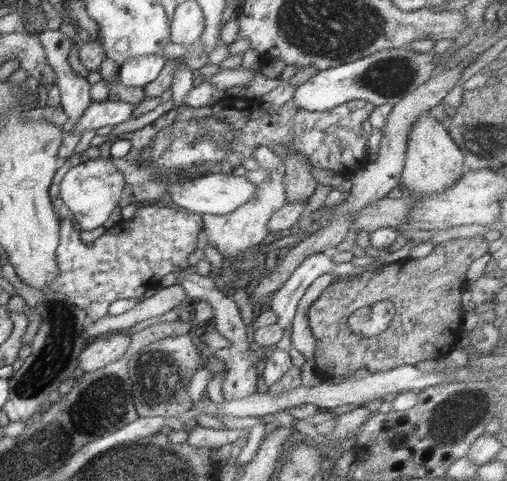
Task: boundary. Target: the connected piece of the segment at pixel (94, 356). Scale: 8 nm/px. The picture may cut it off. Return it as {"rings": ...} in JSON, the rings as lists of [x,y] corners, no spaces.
{"rings":[[[115,331],[91,339],[79,354],[77,367],[87,374],[115,363],[129,348],[131,338],[126,332]]]}

